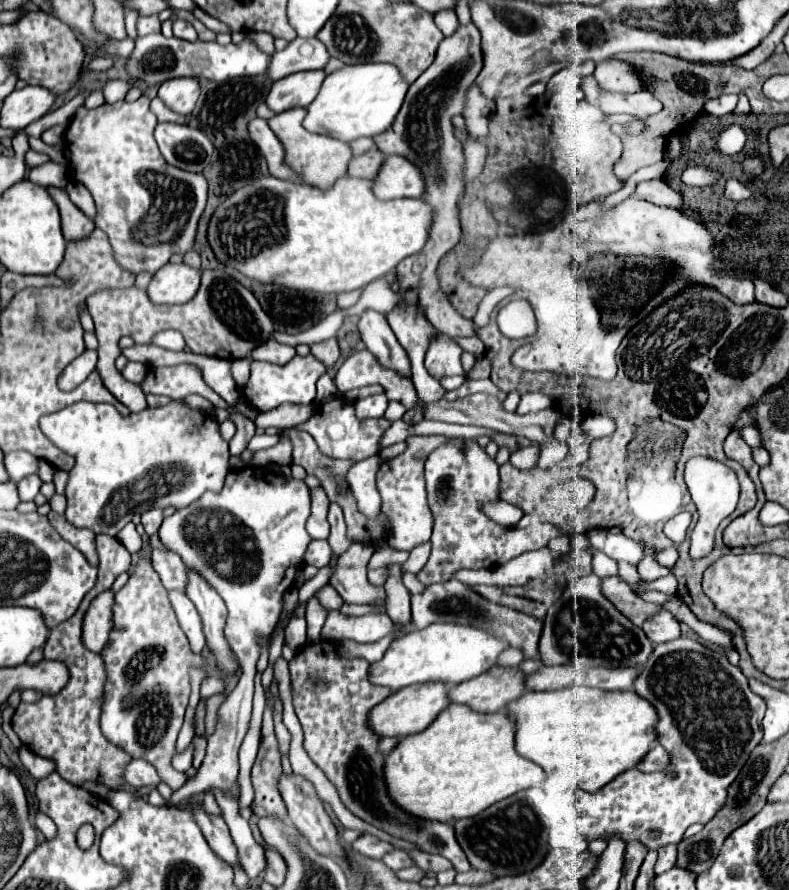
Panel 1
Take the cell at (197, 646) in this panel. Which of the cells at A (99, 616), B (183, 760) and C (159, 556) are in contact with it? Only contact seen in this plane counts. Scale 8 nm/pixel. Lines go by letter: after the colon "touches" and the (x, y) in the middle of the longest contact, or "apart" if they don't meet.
A: apart
B: apart
C: touches (177, 589)

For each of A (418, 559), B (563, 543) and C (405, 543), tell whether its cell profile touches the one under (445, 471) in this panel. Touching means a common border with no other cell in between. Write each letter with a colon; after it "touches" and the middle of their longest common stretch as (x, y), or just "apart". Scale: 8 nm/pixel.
A: touches (428, 557)
B: touches (555, 537)
C: touches (426, 489)

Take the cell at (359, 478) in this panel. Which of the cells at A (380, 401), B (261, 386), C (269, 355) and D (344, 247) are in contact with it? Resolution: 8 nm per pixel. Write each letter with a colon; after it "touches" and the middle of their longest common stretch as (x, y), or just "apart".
A: apart
B: apart
C: apart
D: apart

